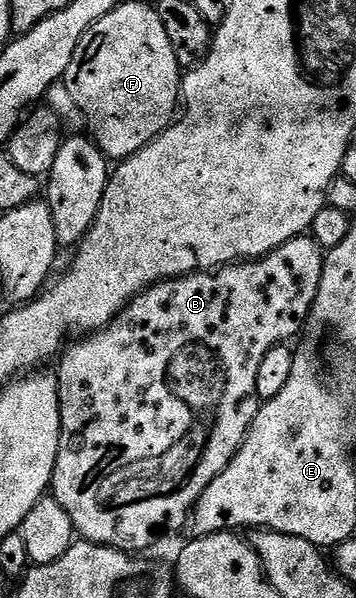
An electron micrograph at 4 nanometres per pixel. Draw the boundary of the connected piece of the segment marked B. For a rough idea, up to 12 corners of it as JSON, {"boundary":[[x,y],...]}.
{"boundary":[[325,248],[156,283],[59,356],[51,498],[189,526]]}

